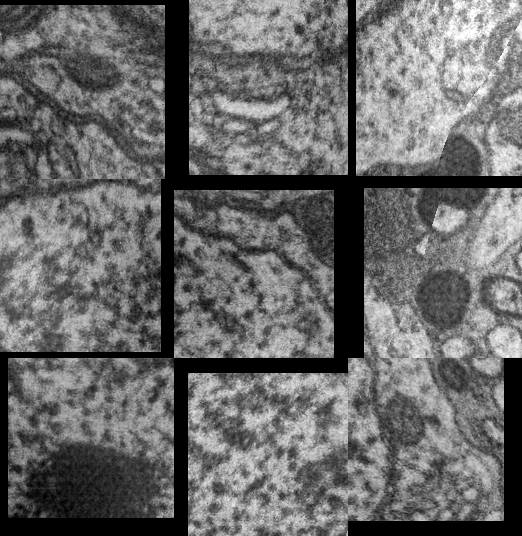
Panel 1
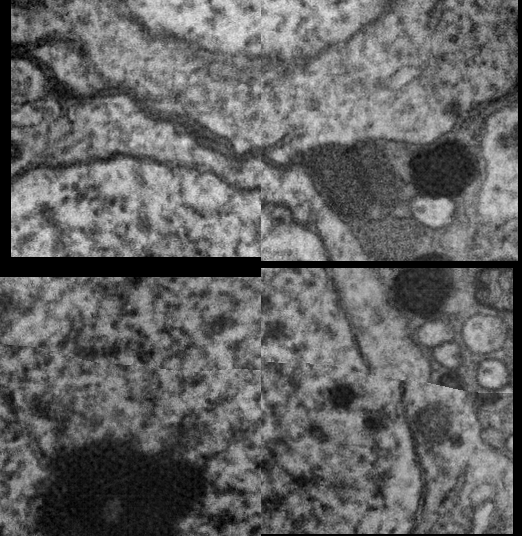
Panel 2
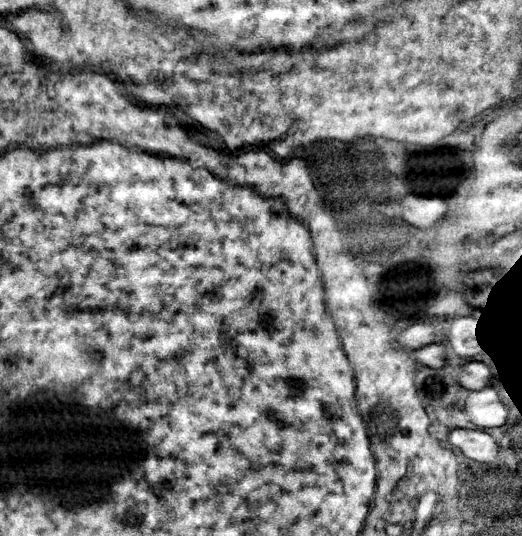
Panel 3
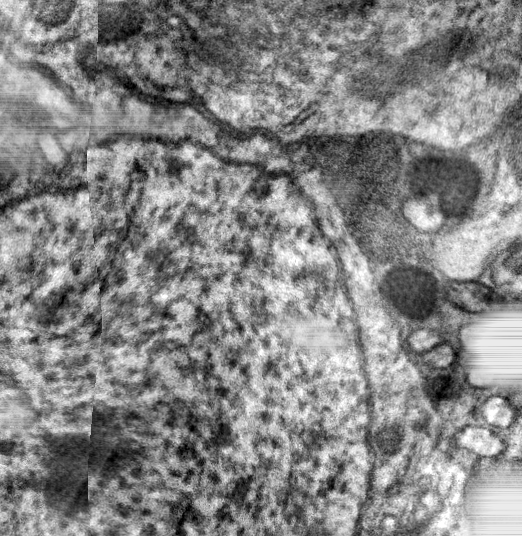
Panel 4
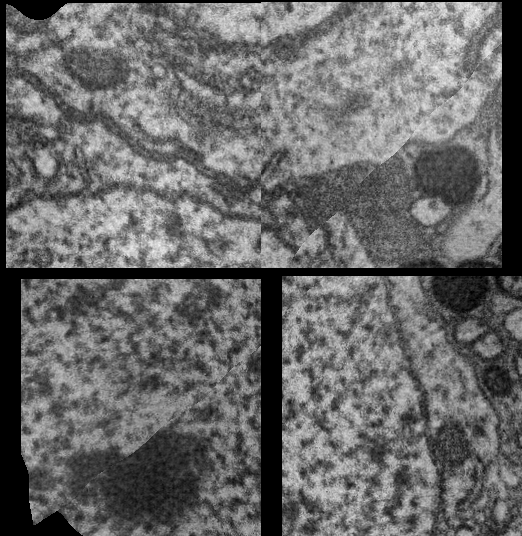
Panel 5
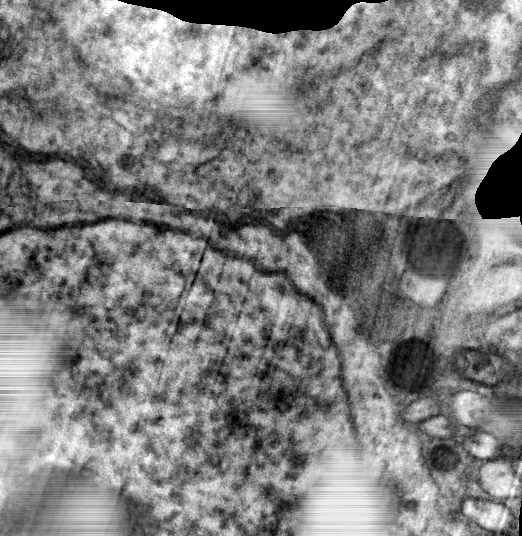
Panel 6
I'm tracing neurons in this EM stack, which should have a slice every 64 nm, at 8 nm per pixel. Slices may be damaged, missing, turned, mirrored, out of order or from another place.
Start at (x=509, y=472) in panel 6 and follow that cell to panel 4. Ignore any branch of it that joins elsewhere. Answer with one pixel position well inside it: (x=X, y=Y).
(x=495, y=410)

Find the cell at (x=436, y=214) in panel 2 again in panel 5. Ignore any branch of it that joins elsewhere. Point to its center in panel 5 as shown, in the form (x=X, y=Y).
(x=431, y=211)

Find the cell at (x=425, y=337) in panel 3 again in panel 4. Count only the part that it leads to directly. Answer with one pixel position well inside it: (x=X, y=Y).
(x=421, y=341)

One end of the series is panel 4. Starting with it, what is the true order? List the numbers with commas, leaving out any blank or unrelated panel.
4, 5, 1, 6, 3, 2

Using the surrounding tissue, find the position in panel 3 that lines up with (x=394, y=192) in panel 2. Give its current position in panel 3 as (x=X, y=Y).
(x=388, y=190)

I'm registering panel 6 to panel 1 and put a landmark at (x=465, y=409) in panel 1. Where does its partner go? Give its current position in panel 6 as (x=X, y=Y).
(x=445, y=489)

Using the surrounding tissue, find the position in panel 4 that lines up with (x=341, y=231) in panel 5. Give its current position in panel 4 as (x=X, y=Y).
(x=328, y=207)

